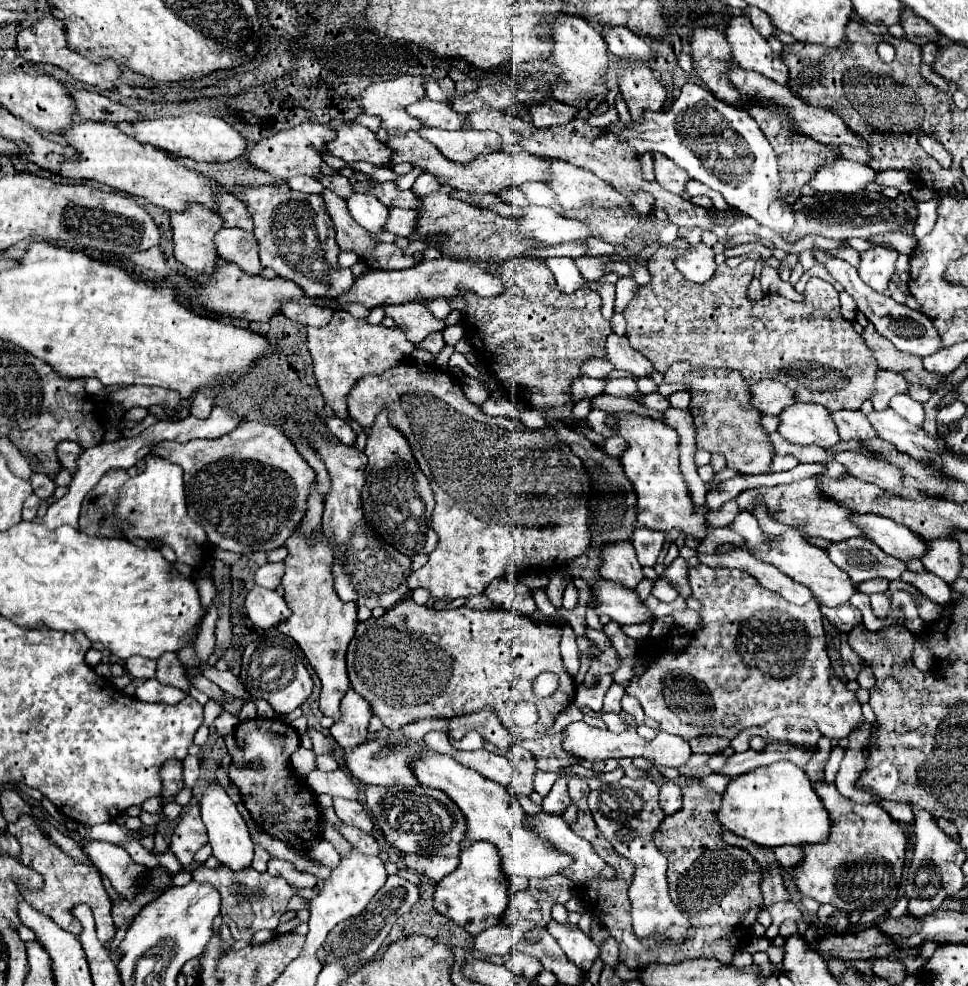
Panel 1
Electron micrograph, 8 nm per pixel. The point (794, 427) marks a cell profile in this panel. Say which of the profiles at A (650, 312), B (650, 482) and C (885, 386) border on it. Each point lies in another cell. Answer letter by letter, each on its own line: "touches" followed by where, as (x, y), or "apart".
A: touches (815, 403)
B: apart
C: apart

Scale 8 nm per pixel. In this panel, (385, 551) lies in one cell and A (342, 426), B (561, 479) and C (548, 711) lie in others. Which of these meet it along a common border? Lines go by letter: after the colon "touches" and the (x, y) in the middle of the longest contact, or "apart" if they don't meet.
A: touches (343, 443)
B: touches (407, 581)
C: touches (397, 603)

